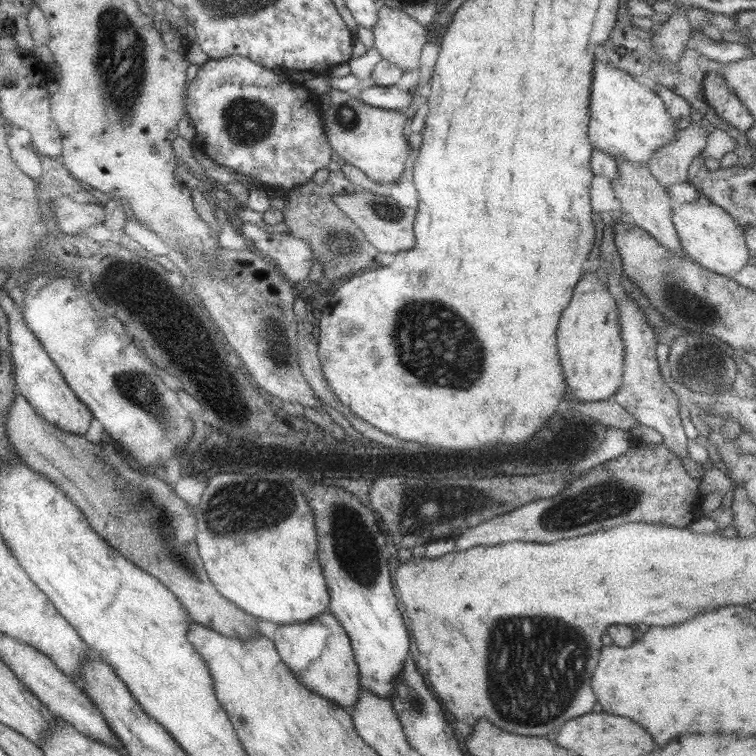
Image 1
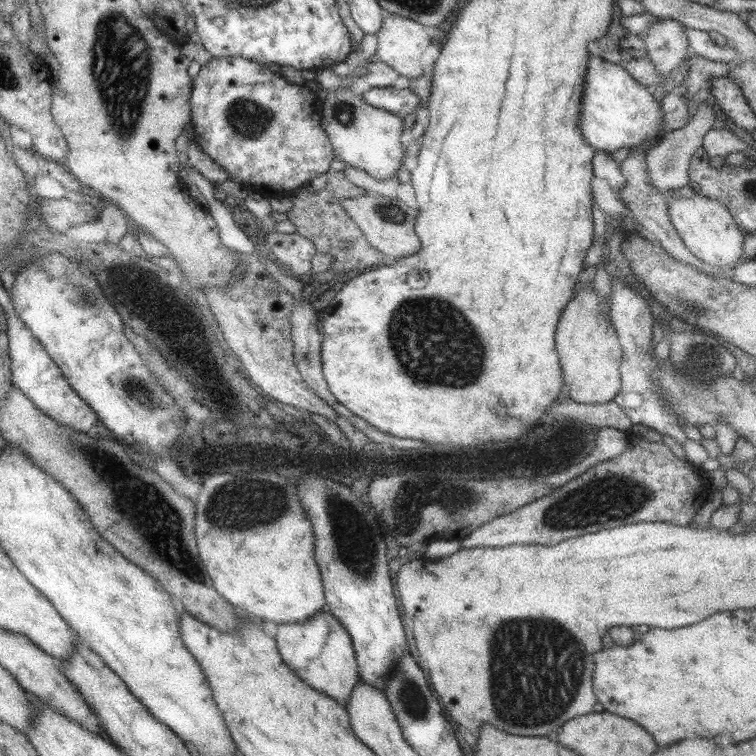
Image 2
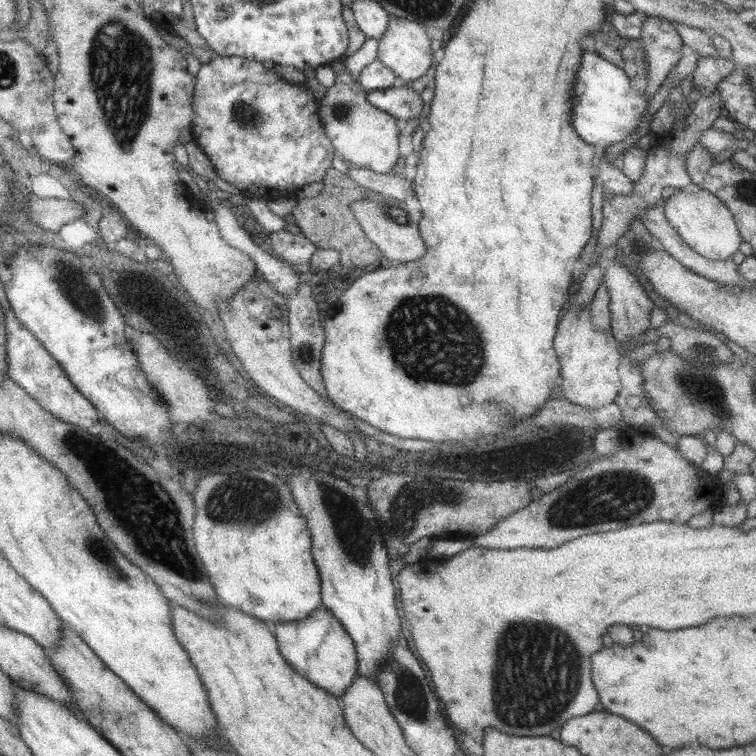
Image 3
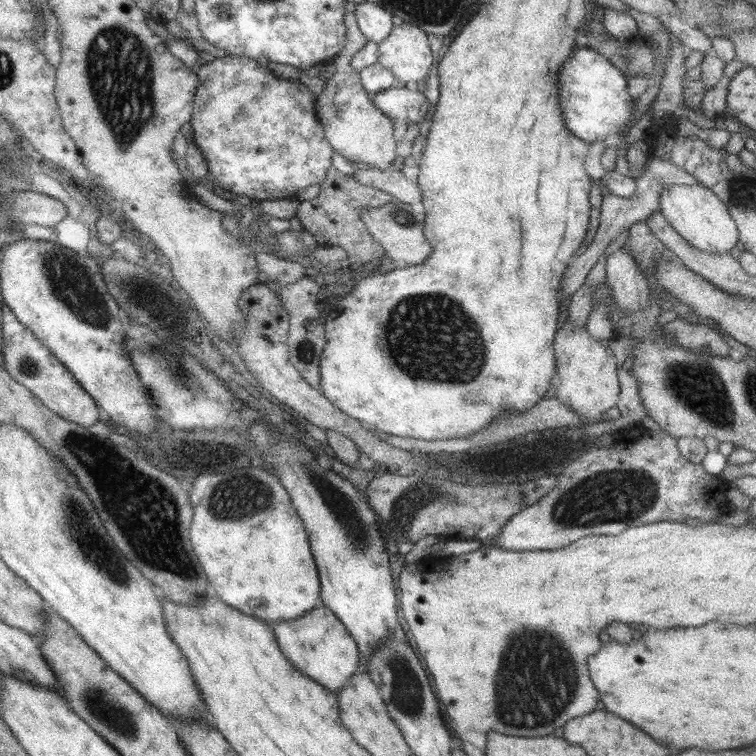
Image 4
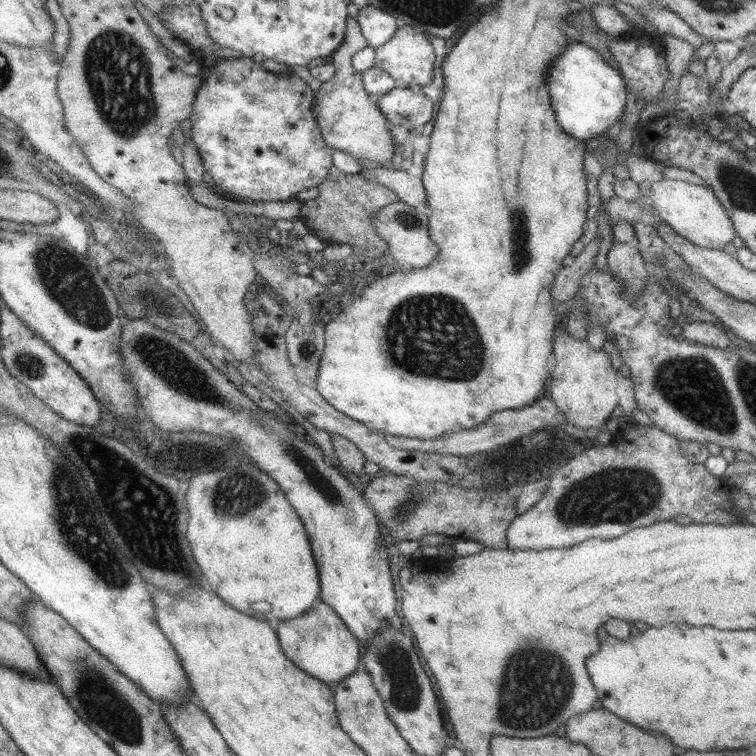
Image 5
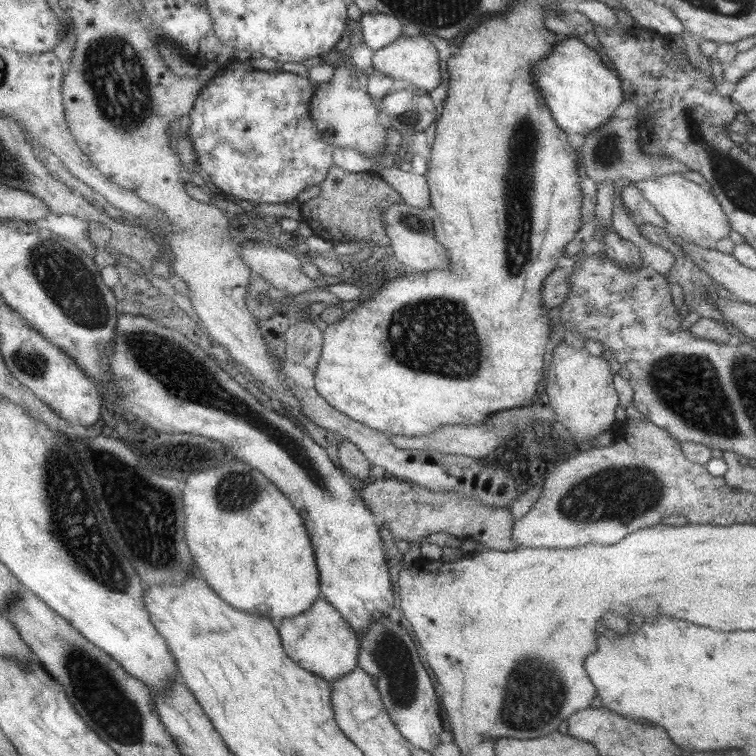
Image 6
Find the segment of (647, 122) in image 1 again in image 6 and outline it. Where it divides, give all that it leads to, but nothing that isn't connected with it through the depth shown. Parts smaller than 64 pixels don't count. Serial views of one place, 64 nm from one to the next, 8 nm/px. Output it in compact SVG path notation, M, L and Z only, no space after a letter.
M559 36L553 51L533 68L535 83L557 125L566 133L586 136L604 126L624 102L622 81L598 51L575 36Z

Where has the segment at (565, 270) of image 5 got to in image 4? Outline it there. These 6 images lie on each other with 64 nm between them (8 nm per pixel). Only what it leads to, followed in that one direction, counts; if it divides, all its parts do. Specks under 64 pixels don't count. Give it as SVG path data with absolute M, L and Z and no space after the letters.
M650 156L647 162L648 169L645 170L641 177L635 179L636 190L631 197L624 199L613 194L604 195L601 204L601 221L596 236L594 236L594 240L590 243L586 252L580 256L574 256L568 264L569 267L561 280L561 289L558 294L560 300L572 296L584 284L586 275L592 270L592 266L596 264L596 261L604 253L610 242L614 242L622 232L629 229L636 222L645 221L652 213L655 213L660 205L661 192L666 185L675 184L678 186L679 184L691 185L698 183L694 176L686 172L686 170L674 166L670 160L662 160L660 156Z

